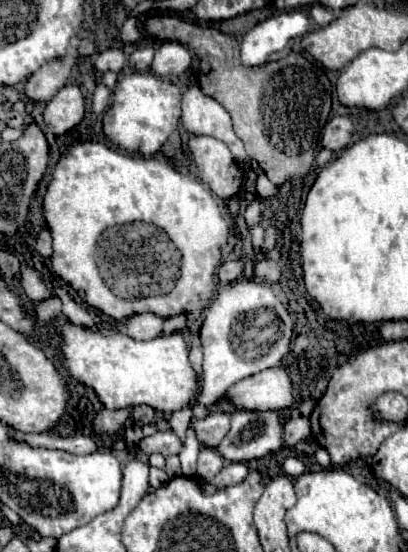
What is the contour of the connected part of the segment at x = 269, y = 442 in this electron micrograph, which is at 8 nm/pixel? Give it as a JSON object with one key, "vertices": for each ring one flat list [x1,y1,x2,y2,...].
{"vertices":[[237,409,231,415,231,431,217,445,227,461,251,461,283,445,283,425,275,411]]}

